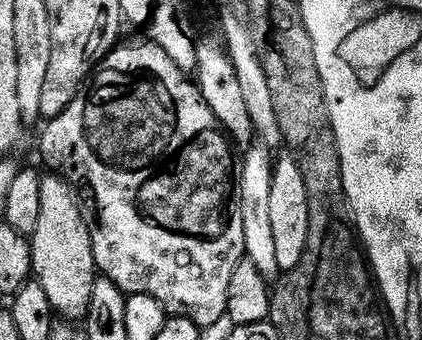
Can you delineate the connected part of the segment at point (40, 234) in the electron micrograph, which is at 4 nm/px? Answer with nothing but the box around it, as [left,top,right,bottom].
[28,172,96,316]

